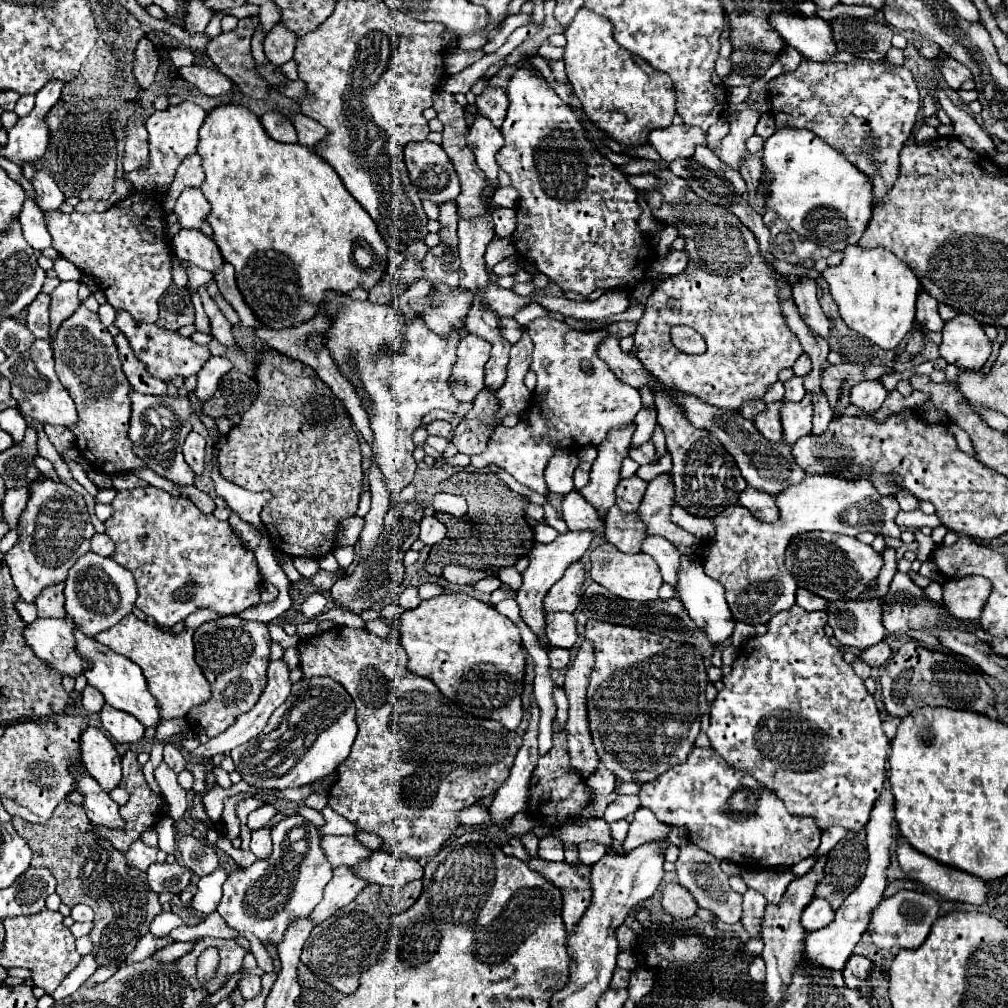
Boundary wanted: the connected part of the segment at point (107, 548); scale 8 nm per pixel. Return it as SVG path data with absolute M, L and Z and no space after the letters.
M94 534L90 544L92 544L92 552L96 552L100 556L110 556L112 548L114 548L110 536L106 536L106 534Z

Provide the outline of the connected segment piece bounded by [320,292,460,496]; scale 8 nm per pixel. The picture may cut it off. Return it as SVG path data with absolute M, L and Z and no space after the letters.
M324 292L324 300L320 302L320 314L330 316L330 328L326 332L326 348L334 358L334 364L338 366L340 374L354 384L356 392L364 392L364 406L368 408L370 422L374 424L374 446L372 452L376 454L376 462L386 476L388 488L392 496L398 496L398 492L412 482L416 460L412 458L414 442L412 432L416 426L420 426L420 420L434 408L442 408L448 412L456 412L458 400L452 396L448 386L450 368L456 358L456 346L460 342L458 332L450 332L448 336L438 336L432 332L422 316L408 318L398 304L376 304L370 300L354 300L350 294L342 292Z

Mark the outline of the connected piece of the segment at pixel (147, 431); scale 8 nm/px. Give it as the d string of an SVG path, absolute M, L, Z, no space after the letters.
M130 390L132 400L132 416L130 416L130 440L134 444L134 454L152 468L158 476L168 478L176 484L192 484L194 472L186 464L182 456L182 444L186 434L192 430L190 426L190 406L188 398L182 396L146 396L136 390Z

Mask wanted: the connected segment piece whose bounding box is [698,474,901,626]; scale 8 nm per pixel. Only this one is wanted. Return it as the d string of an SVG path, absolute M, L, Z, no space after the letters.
M832 474L806 476L800 484L780 492L780 496L776 496L776 506L780 508L780 520L776 524L754 520L750 510L744 506L726 508L716 518L716 536L714 542L710 542L710 550L698 552L700 556L706 556L702 564L708 576L724 584L734 620L754 626L766 624L774 614L796 602L794 596L798 586L792 574L784 568L784 548L792 536L810 530L826 530L846 536L858 536L860 532L892 538L900 538L901 535L898 524L894 522L896 512L900 511L896 498L880 496L876 486L864 476L850 480Z

